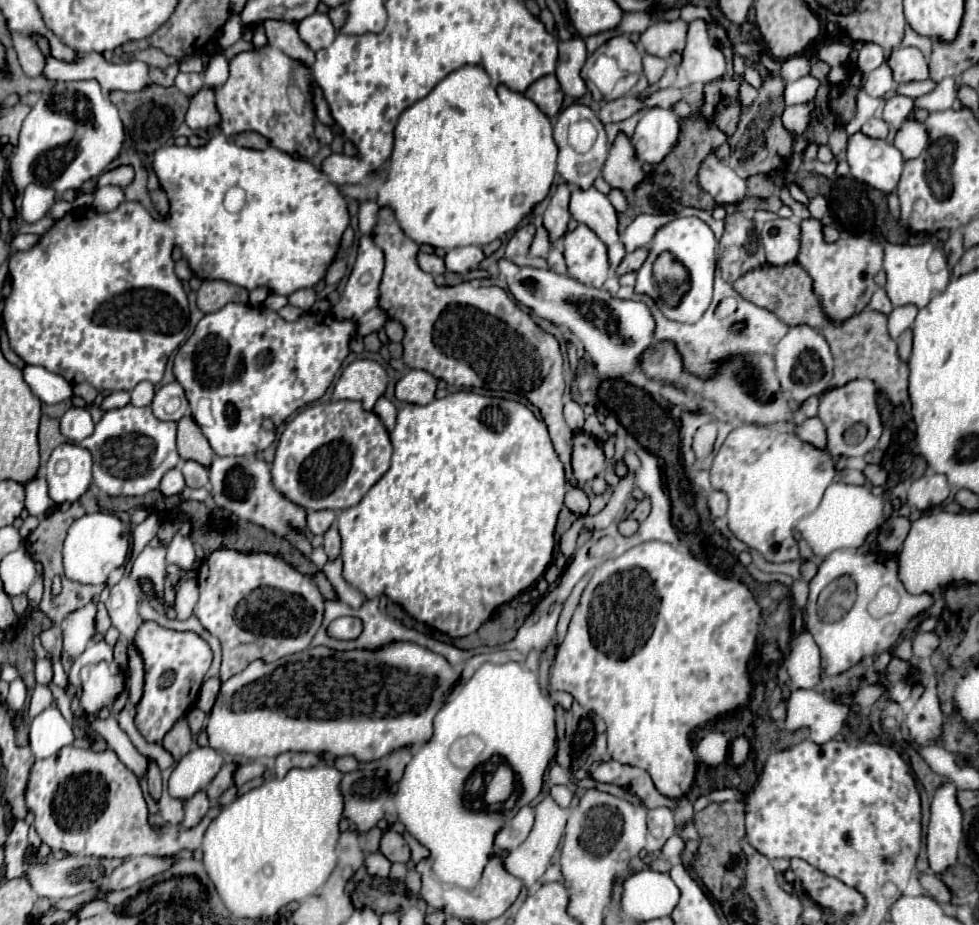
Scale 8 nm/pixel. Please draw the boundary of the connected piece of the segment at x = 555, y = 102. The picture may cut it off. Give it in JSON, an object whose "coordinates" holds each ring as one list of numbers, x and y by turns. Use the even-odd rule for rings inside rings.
{"coordinates":[[546,75,538,81,534,81,526,93,524,93,528,99,532,99,542,113,546,113,548,117,554,117,558,115,560,107,562,107,562,99,564,99,564,93,558,85,558,79,554,75]]}

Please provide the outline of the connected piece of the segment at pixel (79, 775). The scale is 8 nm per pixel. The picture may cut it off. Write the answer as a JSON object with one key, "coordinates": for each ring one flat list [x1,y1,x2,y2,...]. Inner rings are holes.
{"coordinates":[[62,747,48,759,34,763,30,771,30,781,26,789,26,807,34,813,34,827,40,839,52,847,52,851,66,851,70,855,92,855,92,857,168,857,180,849,194,851,200,847,202,829,184,829,178,835,164,835,158,829,148,825,148,807,140,791,140,783,130,769,126,769,112,749,106,751,88,751,80,747]]}

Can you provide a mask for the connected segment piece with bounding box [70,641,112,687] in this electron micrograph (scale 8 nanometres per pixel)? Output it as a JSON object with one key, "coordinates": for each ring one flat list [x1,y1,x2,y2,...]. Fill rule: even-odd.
{"coordinates":[[96,641,92,643,72,665,70,669,70,683,74,687,80,687,80,669,88,663,100,663,100,661,106,661,106,663,112,663,112,647,106,643,106,641]]}

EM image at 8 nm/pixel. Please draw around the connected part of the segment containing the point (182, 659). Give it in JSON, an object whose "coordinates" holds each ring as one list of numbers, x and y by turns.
{"coordinates":[[144,621,136,637,136,649,146,665,146,677,142,701,134,709,134,723,148,743,160,743,172,725,196,705,200,685,212,663,212,649,192,631,166,629,154,621]]}

